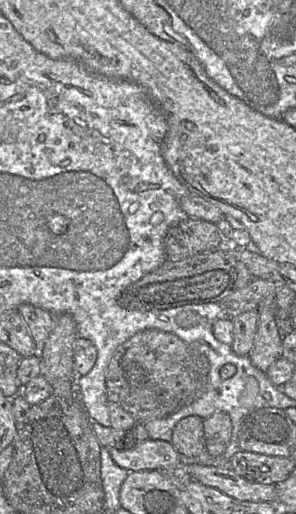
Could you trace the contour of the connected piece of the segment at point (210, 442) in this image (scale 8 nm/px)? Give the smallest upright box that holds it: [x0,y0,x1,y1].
[204,411,232,457]

